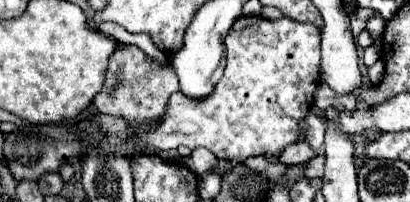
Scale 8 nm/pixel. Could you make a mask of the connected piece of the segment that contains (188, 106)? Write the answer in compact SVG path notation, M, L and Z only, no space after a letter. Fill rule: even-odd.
M241 16L225 38L227 68L209 98L195 100L173 94L167 104L167 114L159 120L155 132L143 126L135 128L127 120L109 114L99 114L99 132L93 146L117 142L117 150L121 152L133 146L141 150L171 150L177 146L195 150L203 146L217 158L235 162L245 162L249 156L279 156L285 146L299 140L299 120L307 116L313 106L313 94L321 74L319 36L321 28L315 24L295 22L287 16L275 22L261 16ZM127 134L135 138L129 142Z

